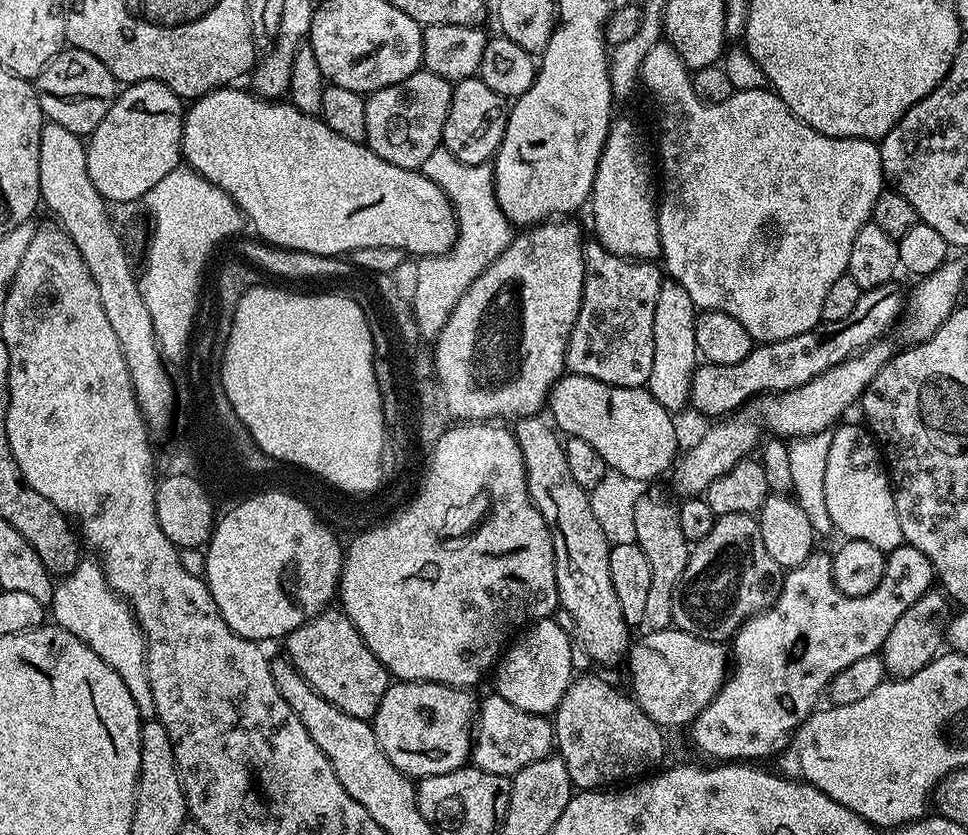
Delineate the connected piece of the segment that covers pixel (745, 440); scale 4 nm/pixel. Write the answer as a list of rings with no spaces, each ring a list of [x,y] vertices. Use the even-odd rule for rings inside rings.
[[[888,342],[874,343],[864,351],[850,357],[846,362],[826,370],[818,378],[802,386],[792,388],[788,392],[765,394],[759,398],[753,398],[744,405],[742,410],[713,423],[716,425],[685,456],[683,453],[679,457],[671,473],[677,497],[687,498],[707,493],[710,482],[714,482],[714,478],[722,478],[726,470],[730,470],[738,462],[749,459],[755,453],[752,451],[755,448],[757,451],[761,443],[760,427],[763,424],[772,428],[771,435],[776,438],[813,436],[831,429],[841,419],[839,416],[851,404],[855,405],[859,401],[872,379],[882,370],[884,363],[892,359],[893,355],[894,348],[891,348]]]

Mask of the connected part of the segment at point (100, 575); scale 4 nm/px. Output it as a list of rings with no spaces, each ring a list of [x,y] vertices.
[[[82,558],[76,563],[75,570],[63,577],[52,589],[50,616],[74,638],[86,642],[122,682],[126,682],[126,690],[130,690],[130,698],[134,698],[134,706],[138,706],[141,721],[156,719],[154,693],[150,691],[148,677],[148,647],[144,645],[144,631],[136,621],[128,603],[108,584],[104,577],[104,567],[99,559]]]

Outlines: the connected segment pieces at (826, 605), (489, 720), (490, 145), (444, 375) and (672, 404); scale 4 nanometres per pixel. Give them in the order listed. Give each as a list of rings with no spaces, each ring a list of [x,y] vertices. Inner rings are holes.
[[[903,543],[887,553],[886,570],[880,585],[870,594],[851,597],[834,586],[829,553],[813,551],[806,562],[783,573],[780,593],[778,588],[768,607],[751,616],[732,637],[730,660],[734,667],[715,698],[692,721],[693,746],[713,756],[716,762],[756,762],[759,756],[772,756],[787,749],[800,723],[817,711],[820,695],[831,689],[832,679],[842,674],[846,666],[858,662],[858,658],[877,655],[884,647],[886,634],[894,630],[894,622],[898,622],[918,598],[933,591],[935,580],[936,572],[930,558],[926,558],[922,550]]]
[[[489,694],[478,704],[478,715],[474,721],[474,739],[471,748],[471,763],[482,769],[483,772],[498,774],[499,776],[513,777],[518,770],[530,766],[530,762],[538,762],[542,758],[553,755],[553,721],[548,716],[539,716],[526,710],[518,710],[518,706],[510,706],[506,698]]]
[[[479,75],[455,81],[452,89],[450,110],[448,111],[446,126],[444,127],[443,147],[452,152],[454,158],[458,158],[458,162],[462,162],[463,164],[489,163],[495,157],[503,141],[504,131],[507,129],[509,111],[510,108],[506,103],[505,97],[494,94],[494,90],[490,90],[490,86],[486,86],[486,82],[482,82]]]
[[[552,218],[521,231],[524,233],[521,236],[519,233],[508,245],[507,250],[481,276],[474,278],[474,282],[468,287],[466,294],[462,294],[462,298],[458,298],[450,318],[446,318],[440,331],[439,367],[441,378],[444,379],[442,385],[444,386],[443,394],[445,394],[442,404],[448,416],[457,416],[455,419],[460,422],[496,422],[501,419],[499,416],[512,416],[511,418],[535,416],[547,405],[548,393],[566,372],[564,352],[568,348],[570,330],[578,318],[584,289],[584,244],[582,239],[580,240],[580,228],[572,220],[575,219]]]
[[[668,278],[661,283],[654,310],[654,366],[646,385],[648,392],[667,412],[679,413],[679,408],[688,408],[692,394],[692,376],[698,367],[698,353],[694,326],[698,309],[696,303],[682,290],[674,279]]]

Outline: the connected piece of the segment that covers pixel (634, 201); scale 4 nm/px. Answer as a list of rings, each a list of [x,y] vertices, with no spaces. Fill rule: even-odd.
[[[613,119],[608,126],[608,136],[604,139],[604,145],[600,151],[598,158],[598,166],[594,174],[594,182],[592,183],[592,195],[590,197],[590,209],[592,208],[592,228],[596,231],[595,239],[607,251],[612,252],[615,256],[626,256],[629,260],[646,260],[655,261],[660,256],[660,227],[658,226],[658,192],[652,189],[652,168],[648,165],[648,156],[644,153],[644,144],[640,141],[640,136],[636,133],[636,128],[628,120]]]

